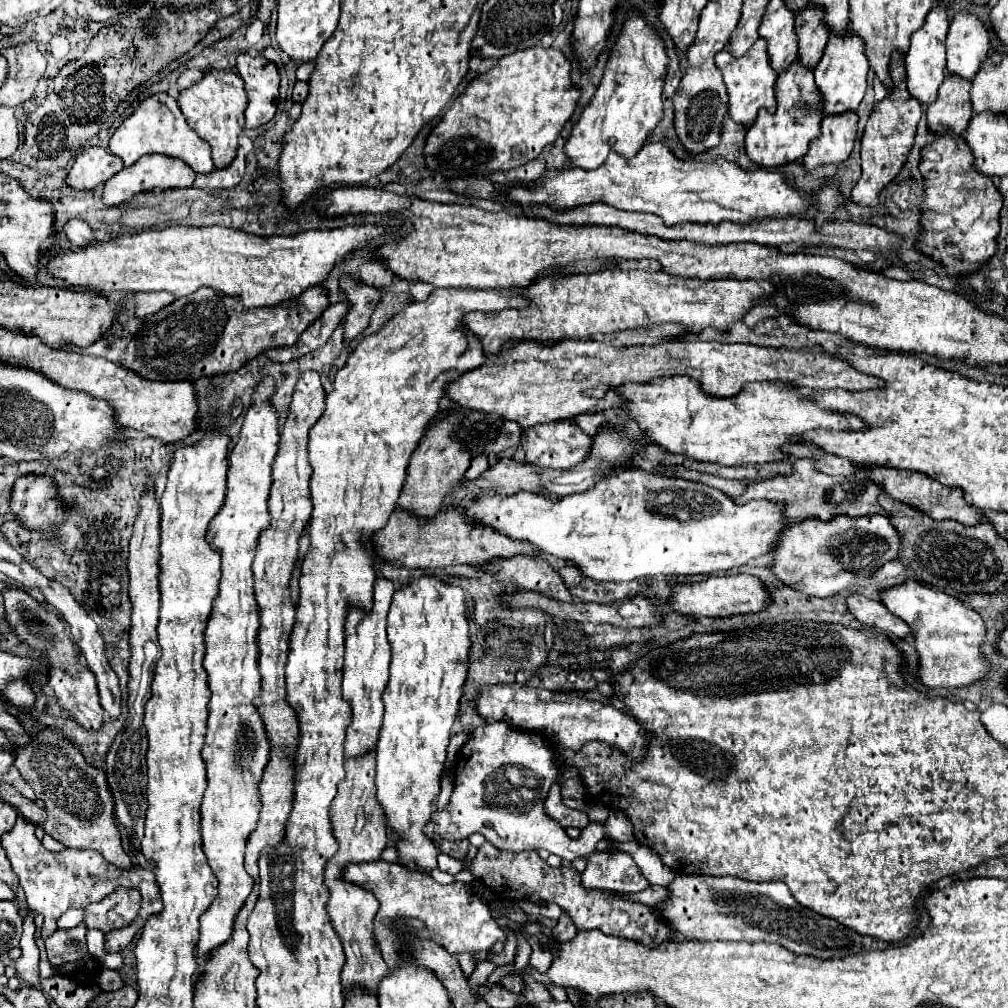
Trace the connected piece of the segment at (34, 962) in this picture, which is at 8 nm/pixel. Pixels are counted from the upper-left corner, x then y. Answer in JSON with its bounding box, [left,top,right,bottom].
[14,917,40,987]

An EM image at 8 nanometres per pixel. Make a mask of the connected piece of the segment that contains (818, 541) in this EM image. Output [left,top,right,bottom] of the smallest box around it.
[768,515,900,597]

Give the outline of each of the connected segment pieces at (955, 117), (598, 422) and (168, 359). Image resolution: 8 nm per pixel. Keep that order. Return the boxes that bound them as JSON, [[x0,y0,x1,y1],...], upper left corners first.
[[926,75,972,133],[572,411,606,437],[120,287,350,381]]

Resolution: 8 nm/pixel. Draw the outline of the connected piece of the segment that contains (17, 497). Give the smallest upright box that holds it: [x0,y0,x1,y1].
[12,475,66,529]

